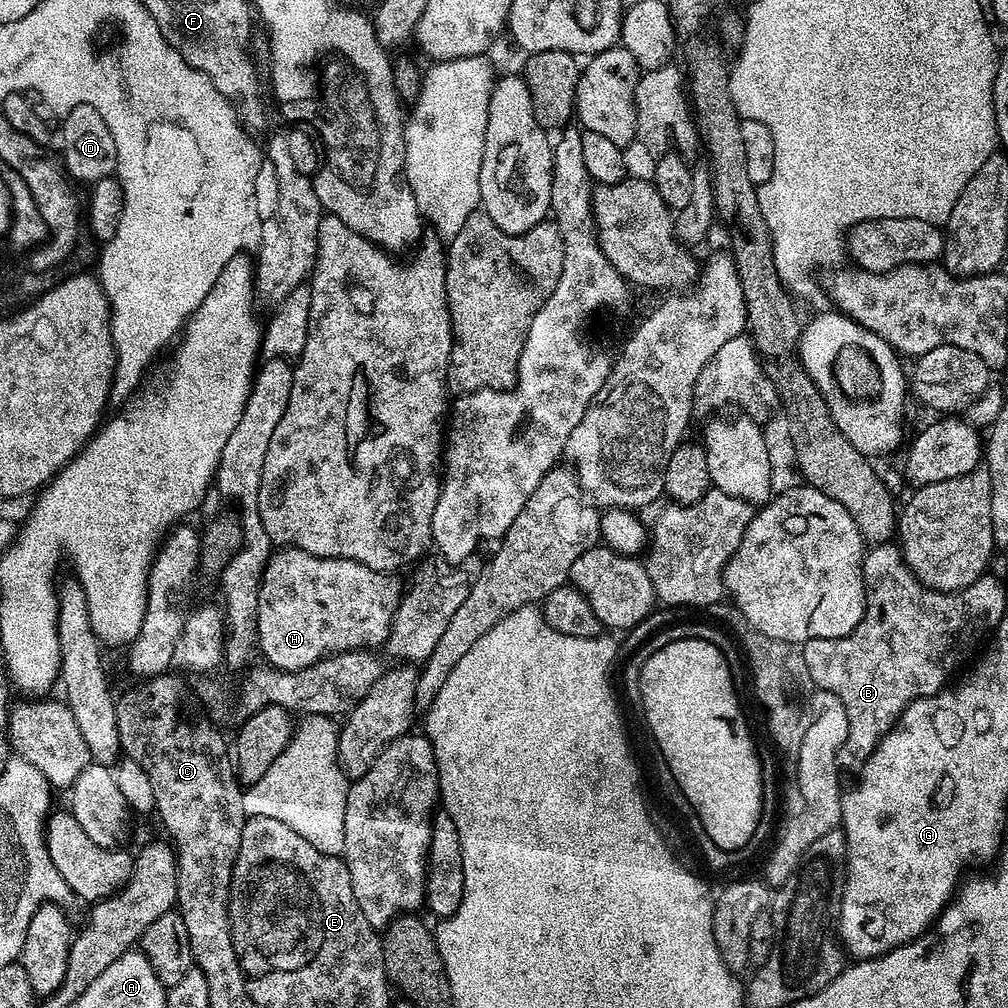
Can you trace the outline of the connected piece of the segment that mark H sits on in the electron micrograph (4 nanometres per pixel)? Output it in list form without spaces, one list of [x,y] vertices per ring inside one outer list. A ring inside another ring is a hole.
[[[281,547],[273,551],[268,565],[264,571],[264,577],[258,590],[258,606],[256,607],[256,642],[258,652],[265,656],[267,663],[273,668],[280,669],[281,672],[297,672],[303,668],[309,668],[323,660],[325,656],[335,656],[338,652],[355,652],[357,650],[376,650],[387,645],[388,636],[392,632],[392,620],[400,605],[402,595],[402,584],[400,588],[399,575],[387,572],[375,572],[370,566],[366,566],[357,560],[341,560],[338,556],[315,556],[301,548]]]

